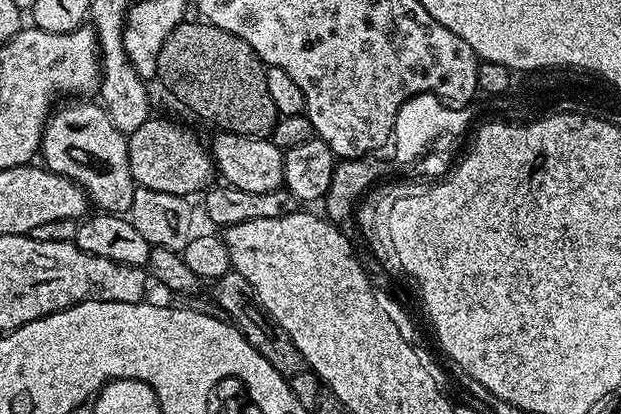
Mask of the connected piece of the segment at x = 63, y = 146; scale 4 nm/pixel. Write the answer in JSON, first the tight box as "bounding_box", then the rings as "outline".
{"bounding_box":[40,99,135,214],"outline":[[[89,99],[74,101],[77,101],[74,105],[65,105],[62,109],[60,106],[45,122],[40,160],[44,168],[76,183],[98,210],[128,214],[135,188],[129,162],[129,138],[117,129],[108,109],[97,103],[92,105]]]}

